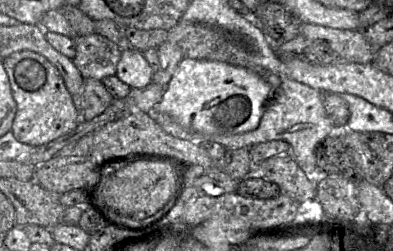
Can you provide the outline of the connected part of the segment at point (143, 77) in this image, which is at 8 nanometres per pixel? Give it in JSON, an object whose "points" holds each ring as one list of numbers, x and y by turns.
{"points":[[131,47,121,52,115,75,131,89,149,85,153,73,141,51]]}

